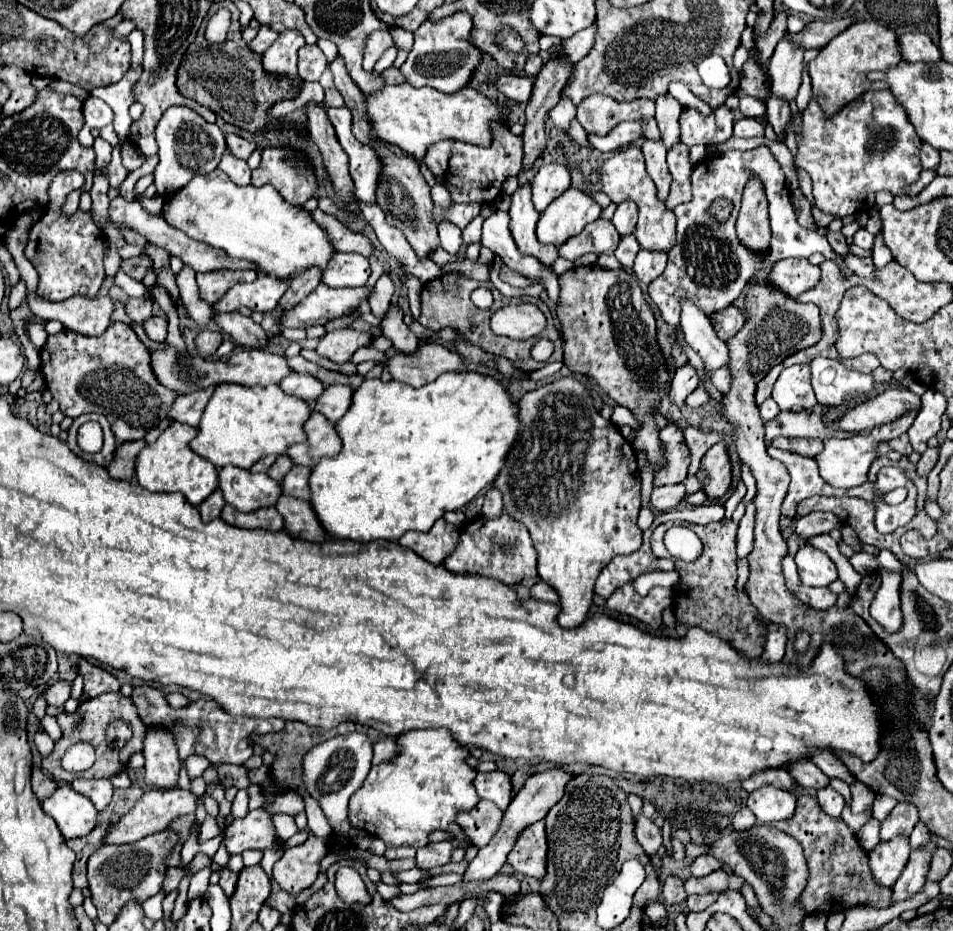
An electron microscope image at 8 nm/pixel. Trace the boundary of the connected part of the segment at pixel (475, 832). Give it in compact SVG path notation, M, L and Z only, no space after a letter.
M484 800L476 806L476 810L468 814L460 814L460 826L468 830L468 836L478 848L486 846L496 836L496 830L500 828L502 820L504 820L504 812L492 806L492 802L484 802Z

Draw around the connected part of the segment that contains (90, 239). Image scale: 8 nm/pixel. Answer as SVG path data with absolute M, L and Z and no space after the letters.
M60 170L50 186L48 186L49 199L52 201L42 218L32 226L30 240L26 246L26 258L34 264L40 282L38 282L38 296L48 302L62 302L70 296L88 296L94 298L104 280L104 236L102 230L96 228L88 212L78 210L72 216L60 214L60 204L64 200L63 194L68 194L80 188L84 182L82 174L76 170Z

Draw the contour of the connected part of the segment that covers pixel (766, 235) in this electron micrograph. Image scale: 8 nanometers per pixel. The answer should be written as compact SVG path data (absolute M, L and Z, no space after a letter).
M752 178L748 186L744 188L742 196L742 208L736 222L736 230L740 234L740 240L744 240L744 246L752 246L752 250L766 250L770 242L770 226L768 226L768 200L764 196L764 188L758 178Z

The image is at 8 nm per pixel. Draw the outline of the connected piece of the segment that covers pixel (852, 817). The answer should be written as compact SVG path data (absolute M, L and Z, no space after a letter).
M844 807L842 818L852 826L852 830L858 832L858 830L864 826L864 822L868 822L872 818L872 810L870 809L861 814L853 814L850 812L849 807Z

